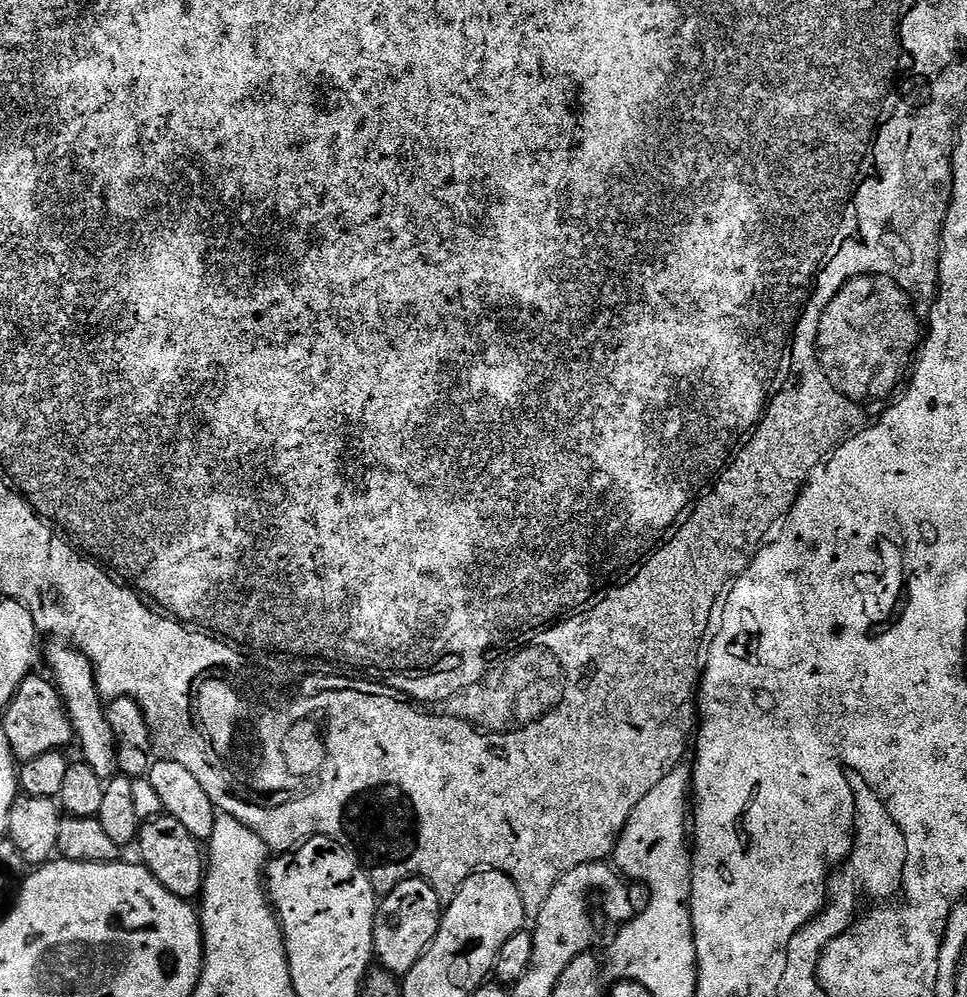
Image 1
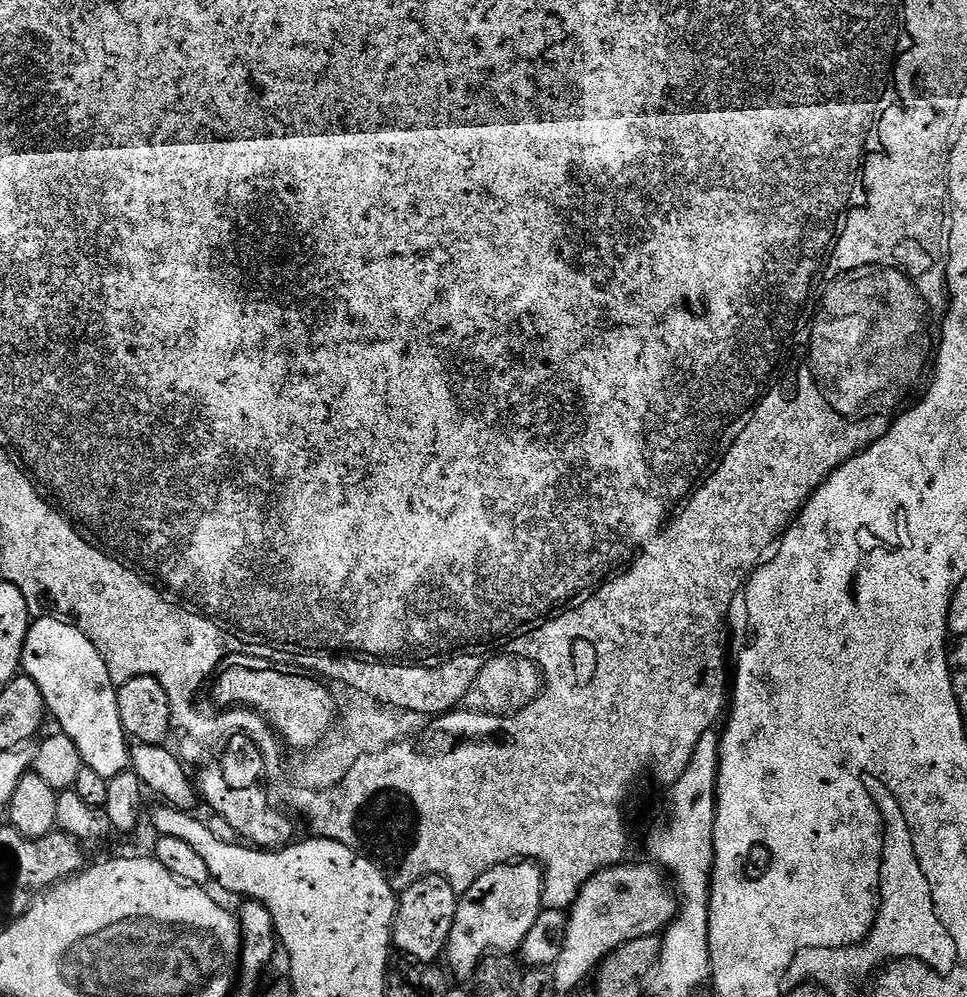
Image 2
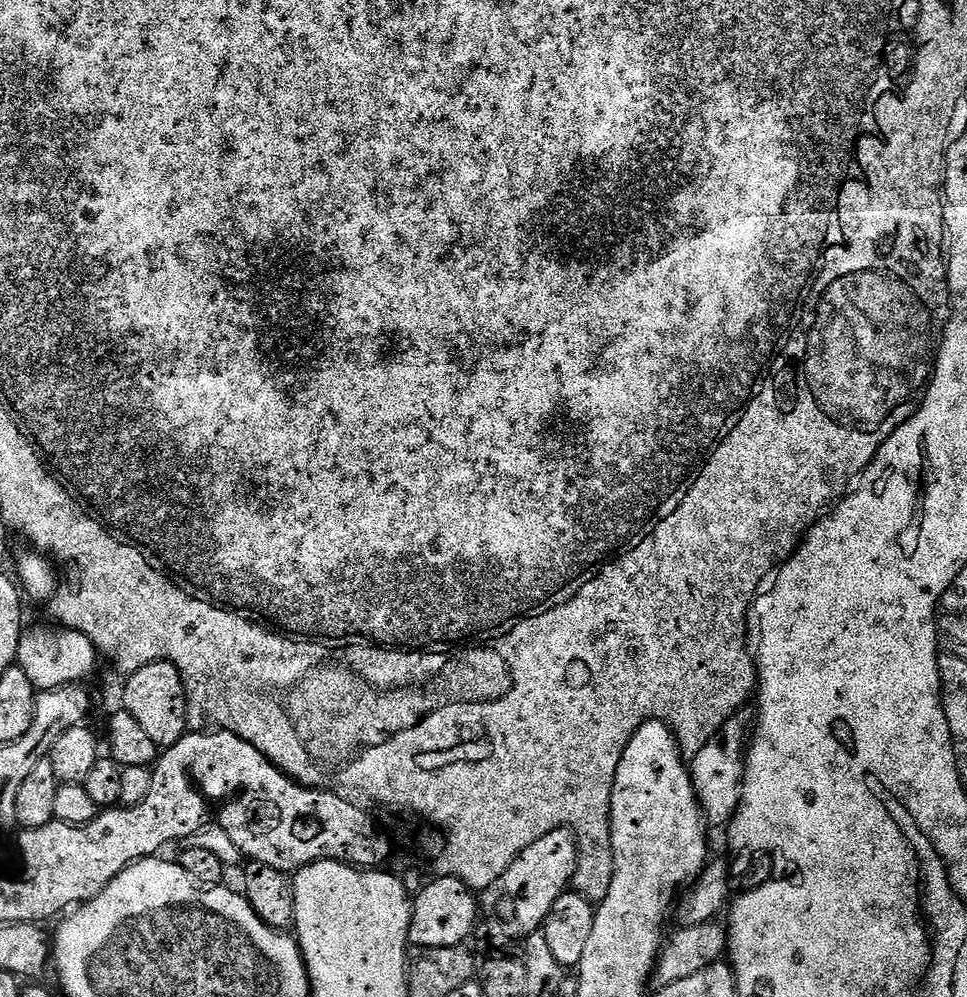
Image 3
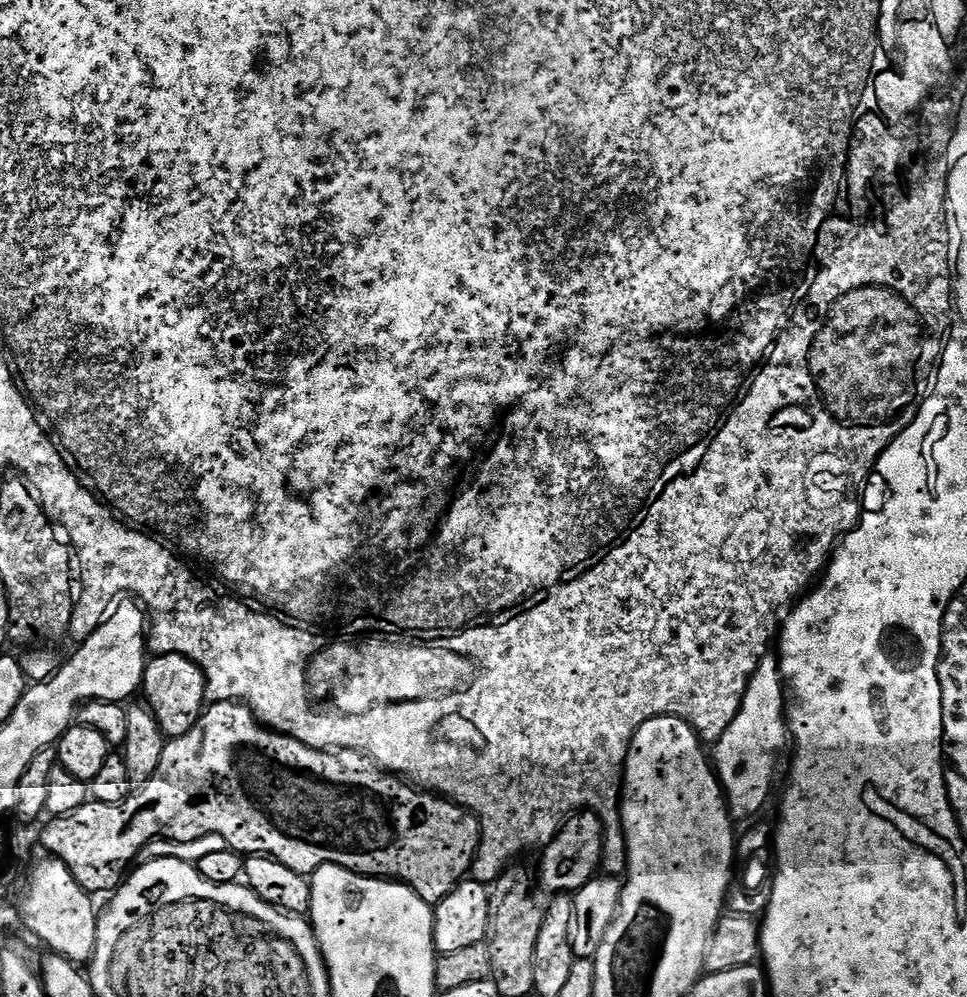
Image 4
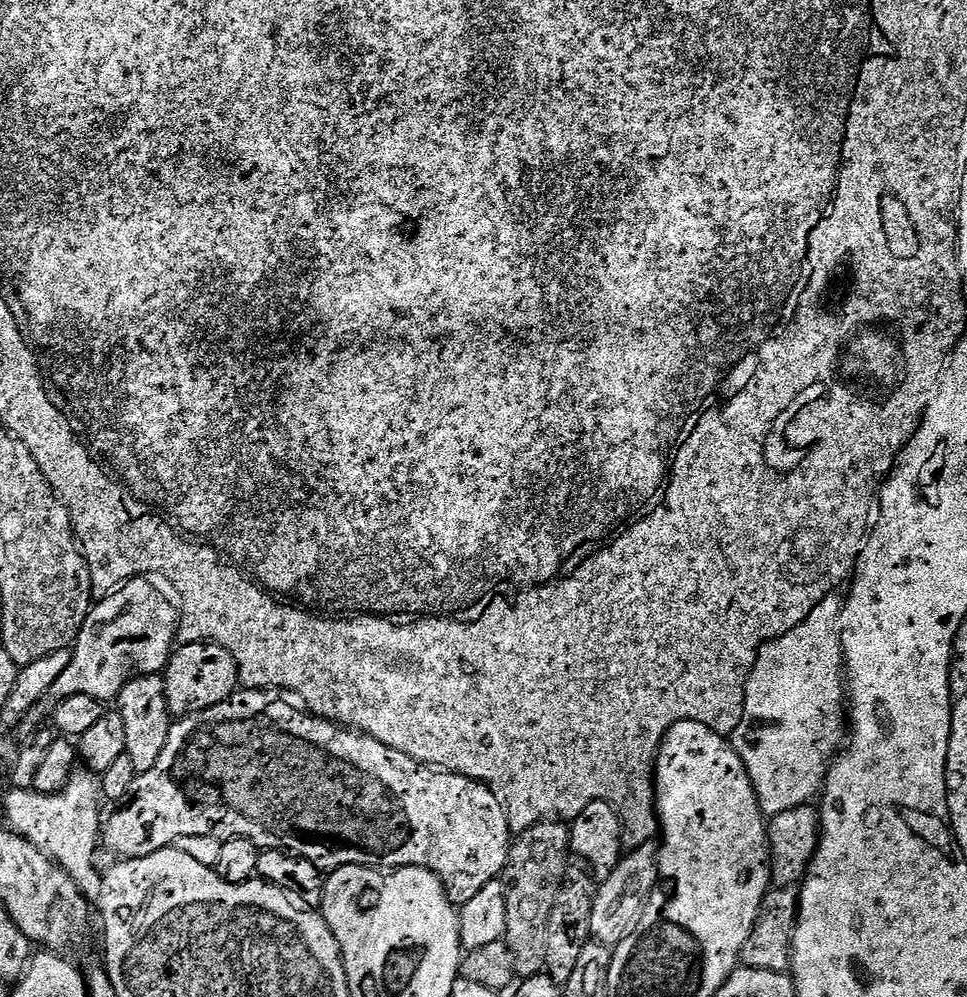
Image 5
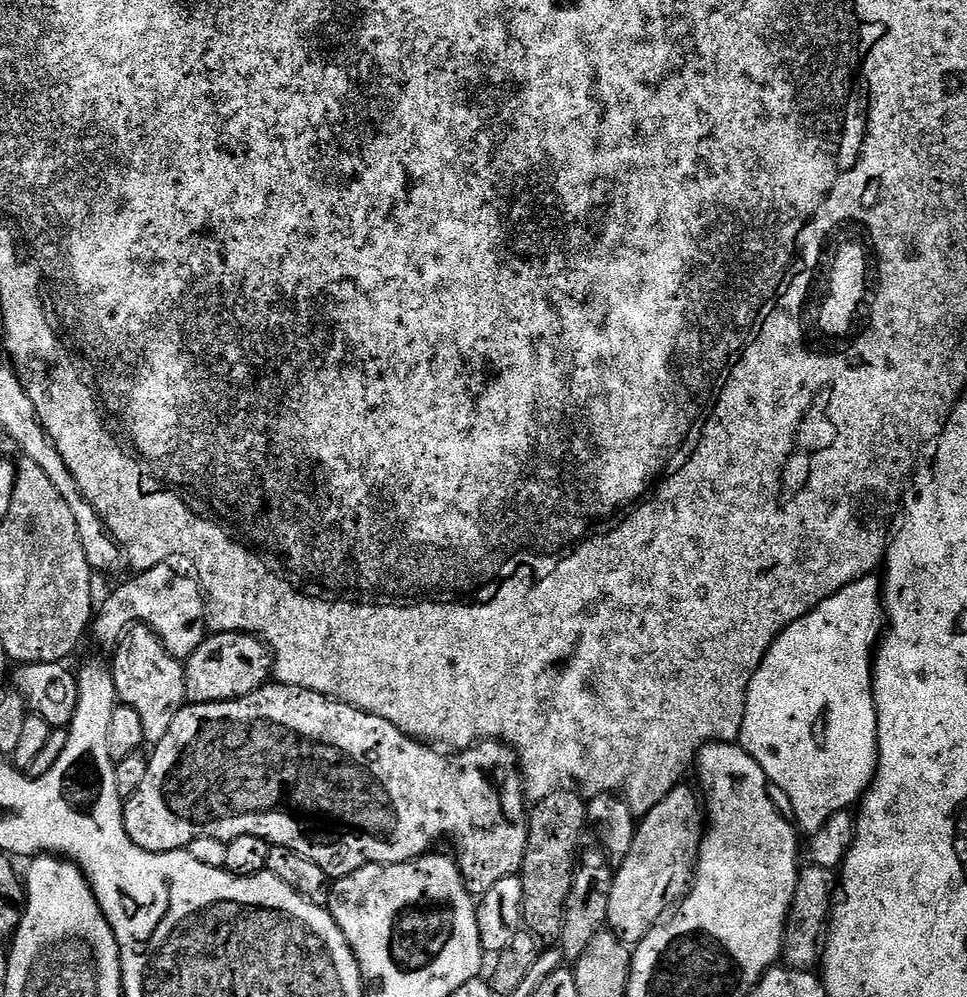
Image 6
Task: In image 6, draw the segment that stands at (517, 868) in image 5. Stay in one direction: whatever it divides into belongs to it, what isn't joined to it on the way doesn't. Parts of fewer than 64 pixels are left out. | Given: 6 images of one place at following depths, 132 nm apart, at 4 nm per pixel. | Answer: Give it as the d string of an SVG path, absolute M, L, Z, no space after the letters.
M561 790L535 801L528 817L526 854L518 873L522 882L523 927L541 942L555 941L562 930L566 898L578 867L576 851L586 825L585 801L579 791L568 791Z

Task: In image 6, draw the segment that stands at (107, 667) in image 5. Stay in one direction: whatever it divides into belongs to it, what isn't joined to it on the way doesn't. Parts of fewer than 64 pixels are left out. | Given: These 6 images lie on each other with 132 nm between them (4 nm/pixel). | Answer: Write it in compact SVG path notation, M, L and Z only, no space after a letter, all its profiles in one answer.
M165 562L147 568L145 572L133 575L133 580L128 580L125 584L120 584L104 600L104 605L97 607L94 612L94 619L90 625L90 636L100 644L114 646L119 642L121 636L127 628L133 624L144 624L162 642L162 646L178 661L185 661L194 650L204 641L206 635L206 597L204 589L200 586L200 581L191 575L179 576L172 569L171 563Z

